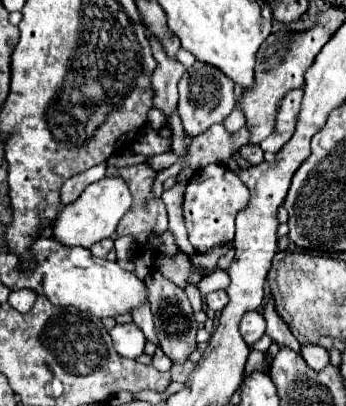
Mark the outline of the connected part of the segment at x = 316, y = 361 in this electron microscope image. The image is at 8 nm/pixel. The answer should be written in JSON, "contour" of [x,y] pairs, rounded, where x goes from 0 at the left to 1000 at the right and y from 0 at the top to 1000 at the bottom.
{"contour":[[[870,850],[870,879],[910,914],[934,909],[951,894],[951,869],[928,850]]]}

